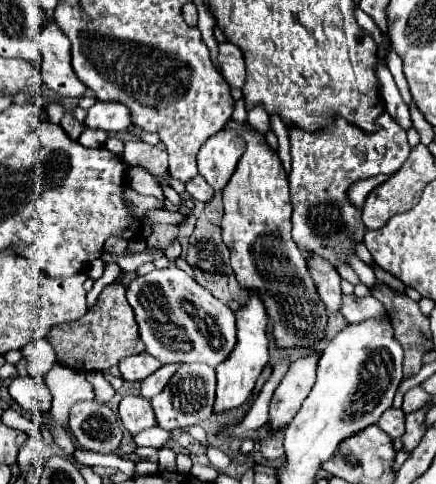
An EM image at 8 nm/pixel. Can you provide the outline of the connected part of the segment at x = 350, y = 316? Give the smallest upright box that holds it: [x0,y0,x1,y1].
[340,295,386,323]

